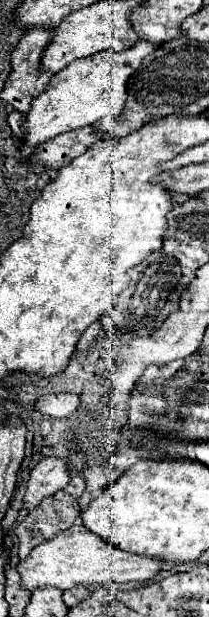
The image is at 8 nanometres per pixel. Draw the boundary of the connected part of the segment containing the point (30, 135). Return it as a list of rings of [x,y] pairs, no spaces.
[[[144,39],[138,41],[130,51],[102,51],[98,55],[78,59],[58,71],[48,87],[32,101],[32,107],[26,115],[24,123],[24,139],[28,145],[38,145],[50,137],[56,137],[60,133],[92,125],[104,117],[118,117],[122,113],[122,107],[126,103],[126,83],[130,75],[138,69],[142,59],[146,55],[154,53],[156,47],[146,43]]]

